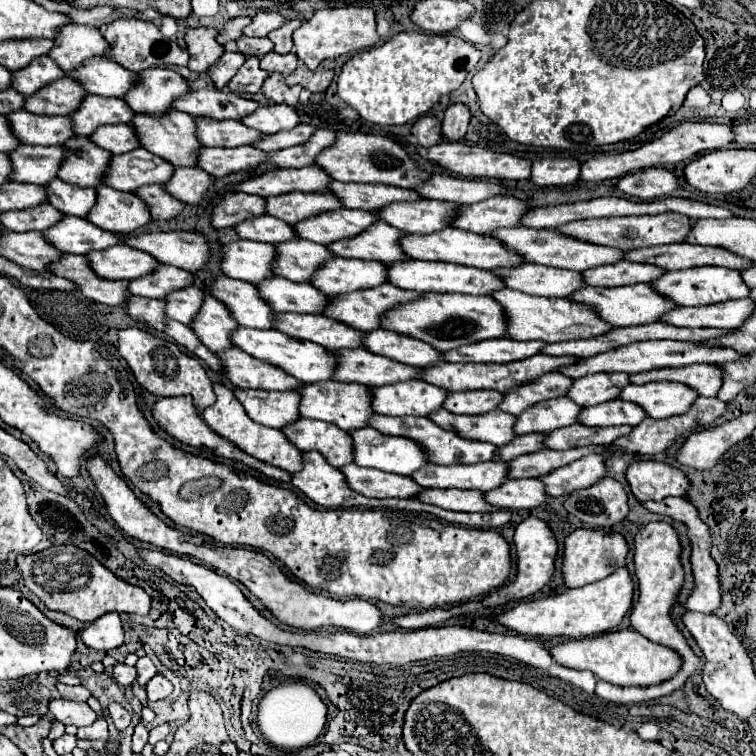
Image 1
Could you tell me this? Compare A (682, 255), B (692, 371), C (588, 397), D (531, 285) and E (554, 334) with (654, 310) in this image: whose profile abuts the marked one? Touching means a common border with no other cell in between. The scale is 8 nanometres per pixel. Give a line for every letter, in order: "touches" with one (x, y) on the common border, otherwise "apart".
A: apart
B: apart
C: apart
D: touches (578, 291)
E: touches (593, 310)

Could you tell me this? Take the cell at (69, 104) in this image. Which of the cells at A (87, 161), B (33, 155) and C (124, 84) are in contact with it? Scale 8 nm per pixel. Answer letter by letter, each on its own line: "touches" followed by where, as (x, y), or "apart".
A: apart
B: apart
C: touches (80, 81)

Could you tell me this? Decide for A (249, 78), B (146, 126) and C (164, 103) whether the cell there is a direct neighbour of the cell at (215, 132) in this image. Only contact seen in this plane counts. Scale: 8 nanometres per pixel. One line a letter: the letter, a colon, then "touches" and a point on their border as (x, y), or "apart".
A: apart
B: touches (196, 133)
C: apart

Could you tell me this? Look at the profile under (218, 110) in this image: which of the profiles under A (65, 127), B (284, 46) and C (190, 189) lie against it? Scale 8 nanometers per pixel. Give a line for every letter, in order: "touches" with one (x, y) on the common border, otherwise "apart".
A: apart
B: apart
C: apart

